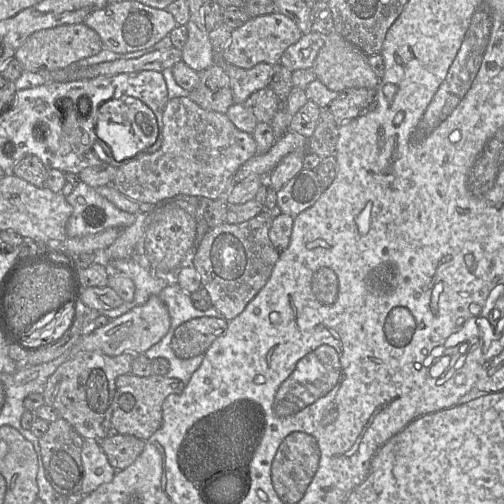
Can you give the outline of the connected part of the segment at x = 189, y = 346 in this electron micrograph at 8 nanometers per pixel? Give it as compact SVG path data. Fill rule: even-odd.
M198 317L182 323L174 332L171 348L178 358L189 359L205 354L214 340L227 329L224 317Z

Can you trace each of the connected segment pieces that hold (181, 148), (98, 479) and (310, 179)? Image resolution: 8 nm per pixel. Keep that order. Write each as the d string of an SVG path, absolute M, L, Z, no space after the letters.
M179 97L179 98L172 98L169 99L167 102L164 112L163 112L163 129L161 131L161 135L163 137L161 147L153 152L147 153L142 152L135 157L119 161L119 162L126 162L125 164L118 167L116 175L113 179L113 185L125 196L130 198L133 201L138 202L139 204L161 204L165 201L169 201L178 195L187 195L187 196L195 196L195 197L202 197L208 198L211 200L216 200L219 198L225 198L228 192L231 190L234 183L234 175L237 170L243 165L247 160L252 158L253 156L257 155L256 153L256 141L252 137L252 134L248 134L239 130L227 117L225 113L219 113L215 111L207 111L200 106L198 106L195 102L193 102L190 98L187 97Z
M83 439L81 460L83 465L81 493L84 495L110 482L116 473L97 440Z
M302 169L277 191L277 206L295 217L313 206L323 191L315 170Z

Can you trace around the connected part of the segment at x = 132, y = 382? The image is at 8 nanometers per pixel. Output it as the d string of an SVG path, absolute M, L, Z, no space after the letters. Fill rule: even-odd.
M131 373L118 376L111 416L112 432L146 441L162 425L162 403L165 398L171 394L180 394L185 386L177 378L154 374L148 377L139 377Z

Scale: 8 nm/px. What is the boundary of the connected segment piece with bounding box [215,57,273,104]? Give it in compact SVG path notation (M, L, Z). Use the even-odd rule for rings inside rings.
M217 57L217 63L227 73L233 100L237 104L243 104L254 92L269 86L272 66L267 63L259 63L250 69L243 69L231 65Z

